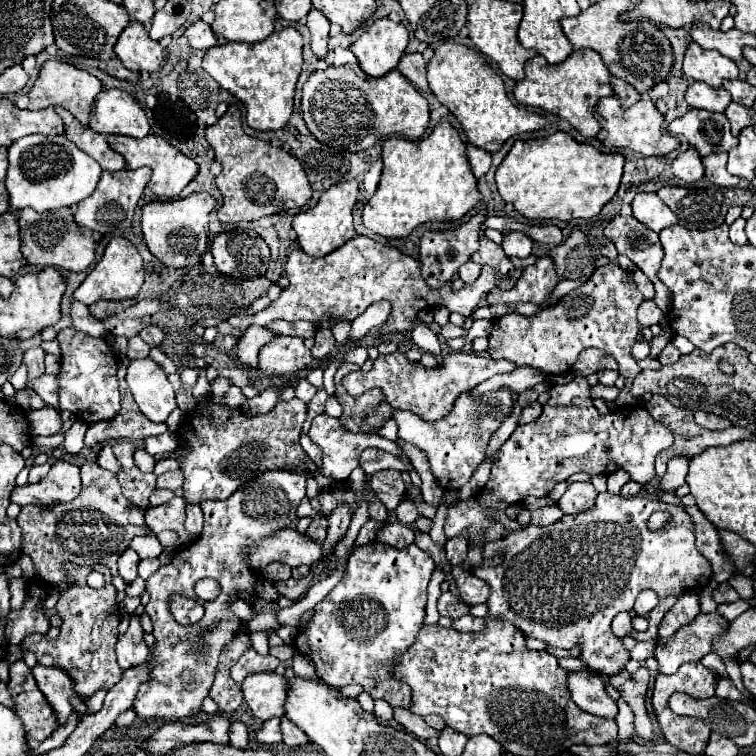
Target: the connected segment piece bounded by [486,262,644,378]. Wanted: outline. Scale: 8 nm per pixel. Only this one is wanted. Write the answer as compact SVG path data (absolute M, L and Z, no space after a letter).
M610 262L600 266L588 282L560 298L554 306L544 308L534 316L506 314L494 320L486 354L494 360L506 358L518 366L536 368L546 376L558 376L574 366L582 350L594 346L614 356L620 366L618 372L624 378L636 378L640 366L632 356L632 346L640 332L636 312L642 300L644 298L638 292L632 274L622 270L616 262Z

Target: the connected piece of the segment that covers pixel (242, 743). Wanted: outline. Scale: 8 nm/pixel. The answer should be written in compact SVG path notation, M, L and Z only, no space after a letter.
M234 722L230 726L230 746L236 748L246 748L248 744L248 728L244 722Z

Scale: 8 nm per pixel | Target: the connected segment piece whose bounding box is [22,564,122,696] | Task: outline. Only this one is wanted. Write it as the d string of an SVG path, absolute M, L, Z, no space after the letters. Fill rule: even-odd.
M64 564L64 572L68 572L72 584L60 592L60 600L56 604L56 612L62 618L58 638L50 638L48 634L28 634L22 642L22 648L32 650L40 664L56 664L68 670L72 680L76 682L78 696L92 696L98 688L112 688L116 680L120 680L120 666L116 662L116 640L118 640L118 622L120 612L116 606L116 588L112 584L112 574L106 566L78 566L78 564ZM98 570L106 586L96 590L86 584L86 576Z

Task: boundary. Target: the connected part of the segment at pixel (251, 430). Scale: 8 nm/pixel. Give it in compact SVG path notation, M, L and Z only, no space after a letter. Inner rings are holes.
M218 376L210 380L210 394L206 402L198 404L192 412L186 414L184 424L178 428L178 450L170 452L172 458L180 462L180 468L186 476L184 480L184 498L190 504L200 504L202 500L226 500L230 498L242 484L248 480L262 476L268 470L290 470L298 472L302 476L314 478L314 472L308 468L308 454L300 446L300 428L306 418L306 404L302 400L288 400L288 402L278 402L268 414L262 416L246 416L240 408L230 408L224 402L224 396L230 388L232 380Z

